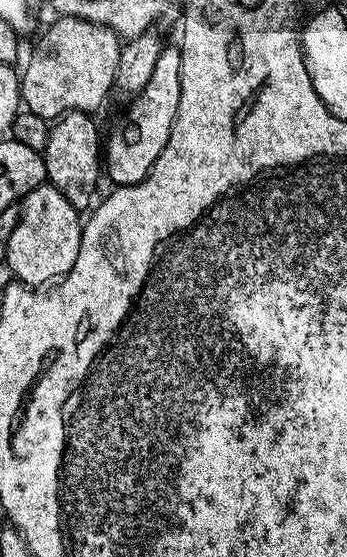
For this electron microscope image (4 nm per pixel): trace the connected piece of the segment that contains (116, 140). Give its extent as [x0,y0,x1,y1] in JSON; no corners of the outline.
[102,47,180,186]

